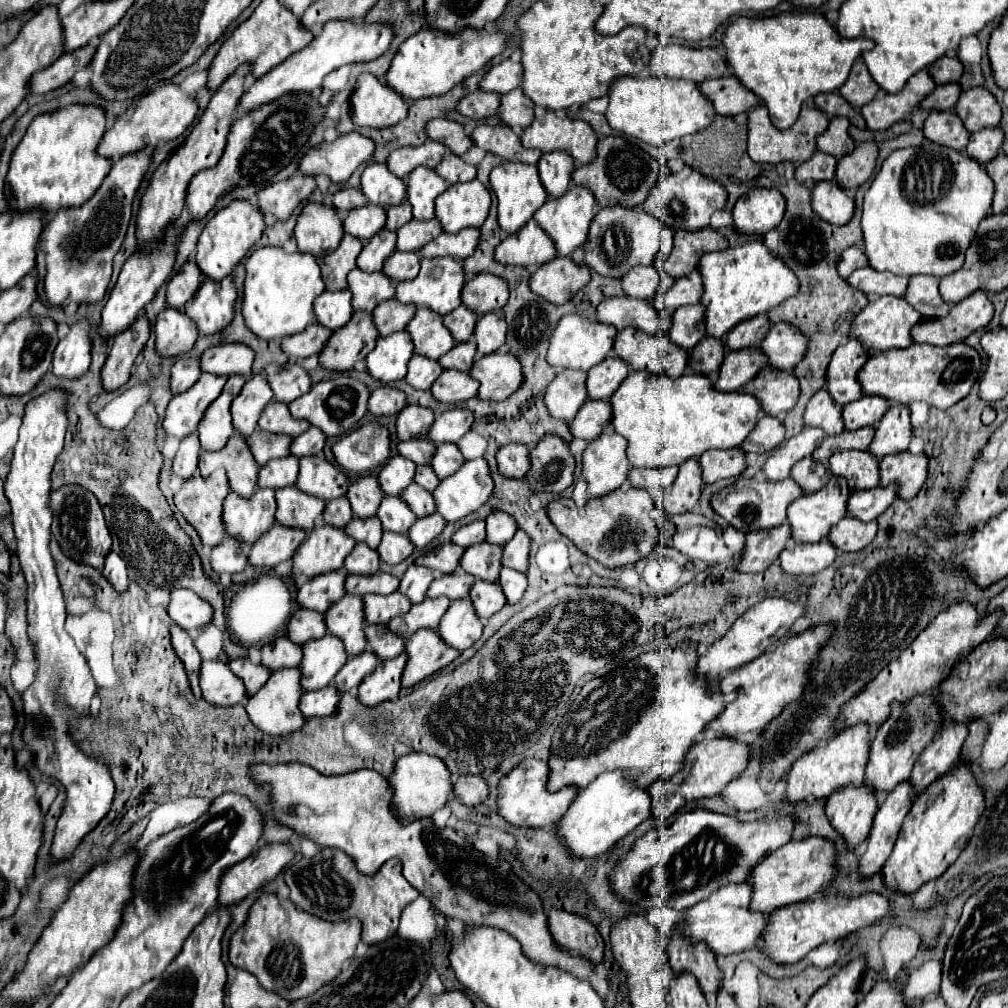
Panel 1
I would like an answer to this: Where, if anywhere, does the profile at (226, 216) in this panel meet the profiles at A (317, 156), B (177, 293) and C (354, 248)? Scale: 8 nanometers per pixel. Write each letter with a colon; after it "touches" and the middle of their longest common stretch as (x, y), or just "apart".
A: apart
B: touches (198, 266)
C: apart

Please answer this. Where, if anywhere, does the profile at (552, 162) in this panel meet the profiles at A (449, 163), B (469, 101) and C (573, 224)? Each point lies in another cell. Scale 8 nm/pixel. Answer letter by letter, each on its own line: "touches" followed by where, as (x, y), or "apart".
A: apart
B: apart
C: touches (562, 193)

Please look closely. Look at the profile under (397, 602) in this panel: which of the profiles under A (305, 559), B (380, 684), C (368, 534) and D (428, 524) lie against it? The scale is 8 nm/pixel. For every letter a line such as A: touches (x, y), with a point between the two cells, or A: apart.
A: apart
B: apart
C: apart
D: apart

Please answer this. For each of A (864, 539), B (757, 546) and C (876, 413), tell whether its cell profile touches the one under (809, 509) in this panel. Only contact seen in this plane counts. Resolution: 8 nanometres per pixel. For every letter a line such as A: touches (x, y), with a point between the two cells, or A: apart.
A: touches (835, 524)
B: touches (791, 529)
C: apart

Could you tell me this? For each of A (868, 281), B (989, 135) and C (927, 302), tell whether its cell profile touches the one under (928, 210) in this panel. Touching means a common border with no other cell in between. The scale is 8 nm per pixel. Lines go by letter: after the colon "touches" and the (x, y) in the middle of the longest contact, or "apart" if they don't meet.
A: touches (888, 271)
B: touches (974, 158)
C: touches (926, 273)

